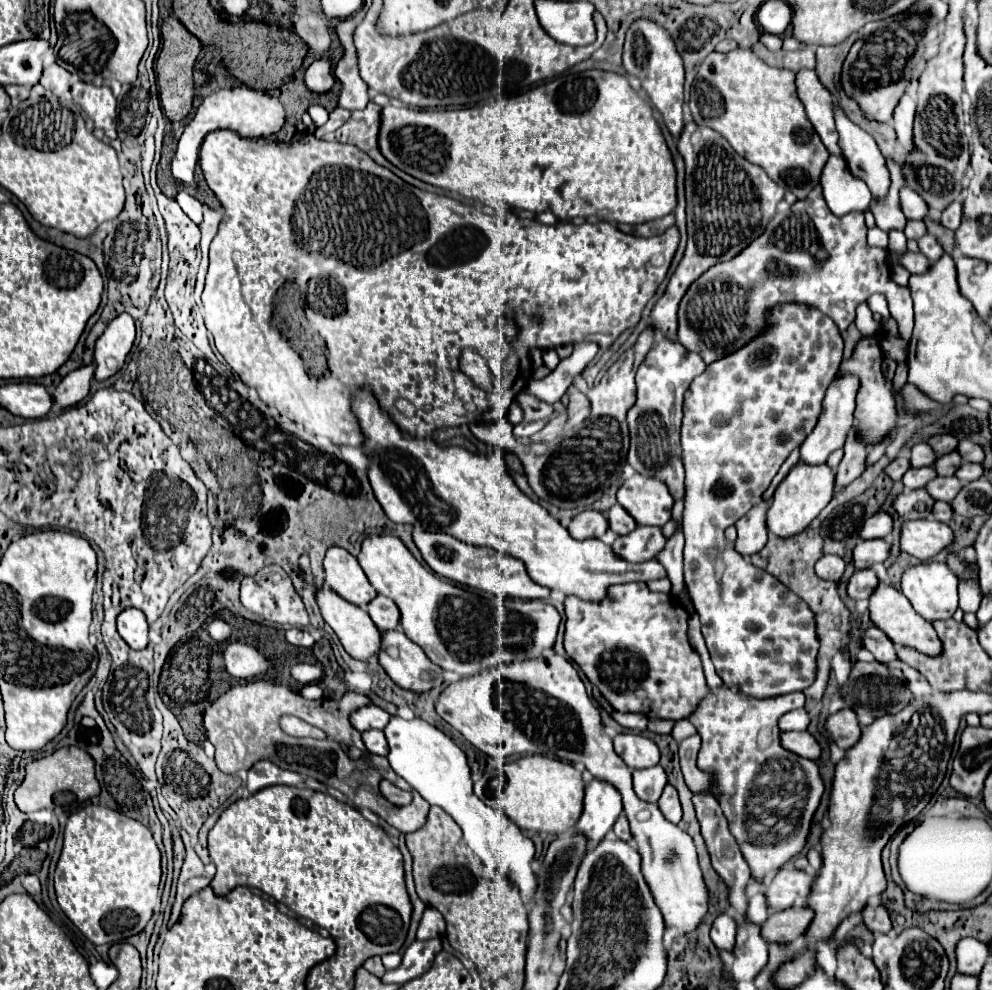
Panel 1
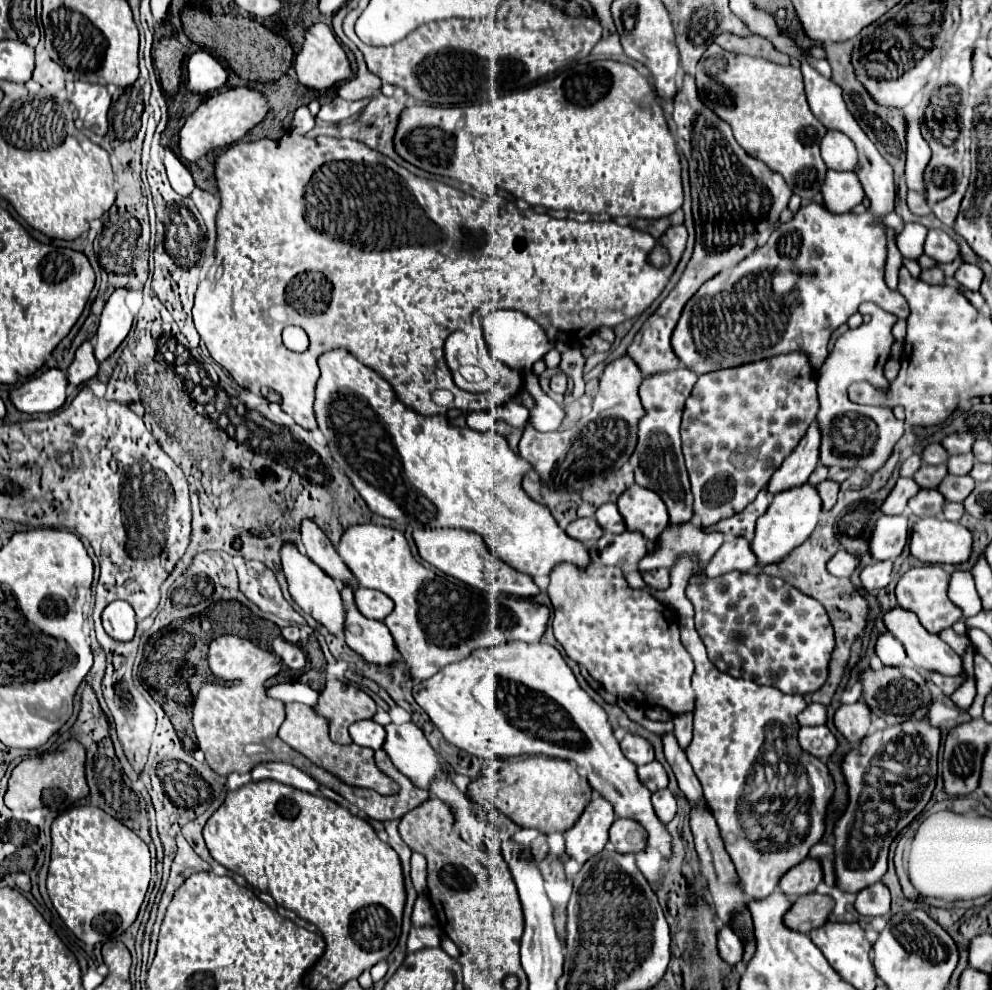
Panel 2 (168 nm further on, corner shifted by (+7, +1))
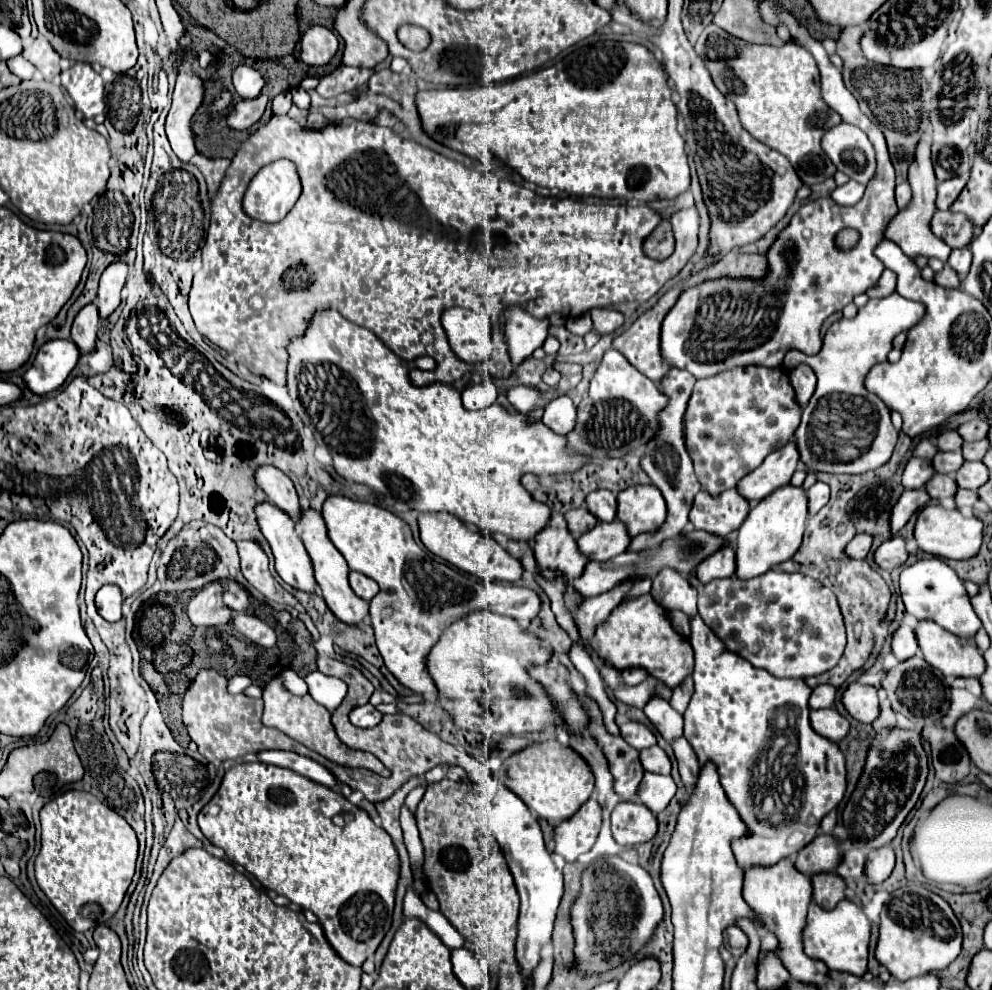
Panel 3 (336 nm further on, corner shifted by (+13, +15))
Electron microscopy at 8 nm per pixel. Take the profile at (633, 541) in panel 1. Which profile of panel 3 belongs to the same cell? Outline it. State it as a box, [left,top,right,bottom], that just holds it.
[577,519,631,561]

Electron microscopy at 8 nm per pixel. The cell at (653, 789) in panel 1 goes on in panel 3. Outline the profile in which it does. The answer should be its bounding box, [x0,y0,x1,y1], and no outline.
[639,745,671,775]

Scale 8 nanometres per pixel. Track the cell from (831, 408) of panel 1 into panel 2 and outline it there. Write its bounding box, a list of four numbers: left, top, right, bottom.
[767,423,821,495]

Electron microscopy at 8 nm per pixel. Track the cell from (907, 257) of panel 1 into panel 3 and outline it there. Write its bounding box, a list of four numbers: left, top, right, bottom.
[933,265,959,287]

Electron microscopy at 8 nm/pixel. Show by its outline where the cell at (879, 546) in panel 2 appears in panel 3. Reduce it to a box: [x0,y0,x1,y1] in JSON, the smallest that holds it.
[891,489,929,535]

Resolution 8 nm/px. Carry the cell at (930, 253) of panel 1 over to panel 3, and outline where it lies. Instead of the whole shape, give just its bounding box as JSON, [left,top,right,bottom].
[931,211,973,247]

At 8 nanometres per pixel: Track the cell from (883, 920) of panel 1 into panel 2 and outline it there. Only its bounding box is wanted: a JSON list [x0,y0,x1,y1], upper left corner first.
[855,881,891,915]

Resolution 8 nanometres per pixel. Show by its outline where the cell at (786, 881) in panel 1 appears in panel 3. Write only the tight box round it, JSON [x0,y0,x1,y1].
[795,835,841,877]

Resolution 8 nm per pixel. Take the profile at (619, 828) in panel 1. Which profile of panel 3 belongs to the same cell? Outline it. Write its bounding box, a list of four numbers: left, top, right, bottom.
[611,803,657,845]

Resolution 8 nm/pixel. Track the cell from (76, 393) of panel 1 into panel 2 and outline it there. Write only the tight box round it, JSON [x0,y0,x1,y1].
[67,341,99,385]

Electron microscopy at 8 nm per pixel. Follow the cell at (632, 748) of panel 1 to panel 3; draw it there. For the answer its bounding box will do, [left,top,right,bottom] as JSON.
[619,721,655,751]

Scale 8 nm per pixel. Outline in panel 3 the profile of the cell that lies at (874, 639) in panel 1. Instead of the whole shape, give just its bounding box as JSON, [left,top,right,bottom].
[891,623,919,661]

